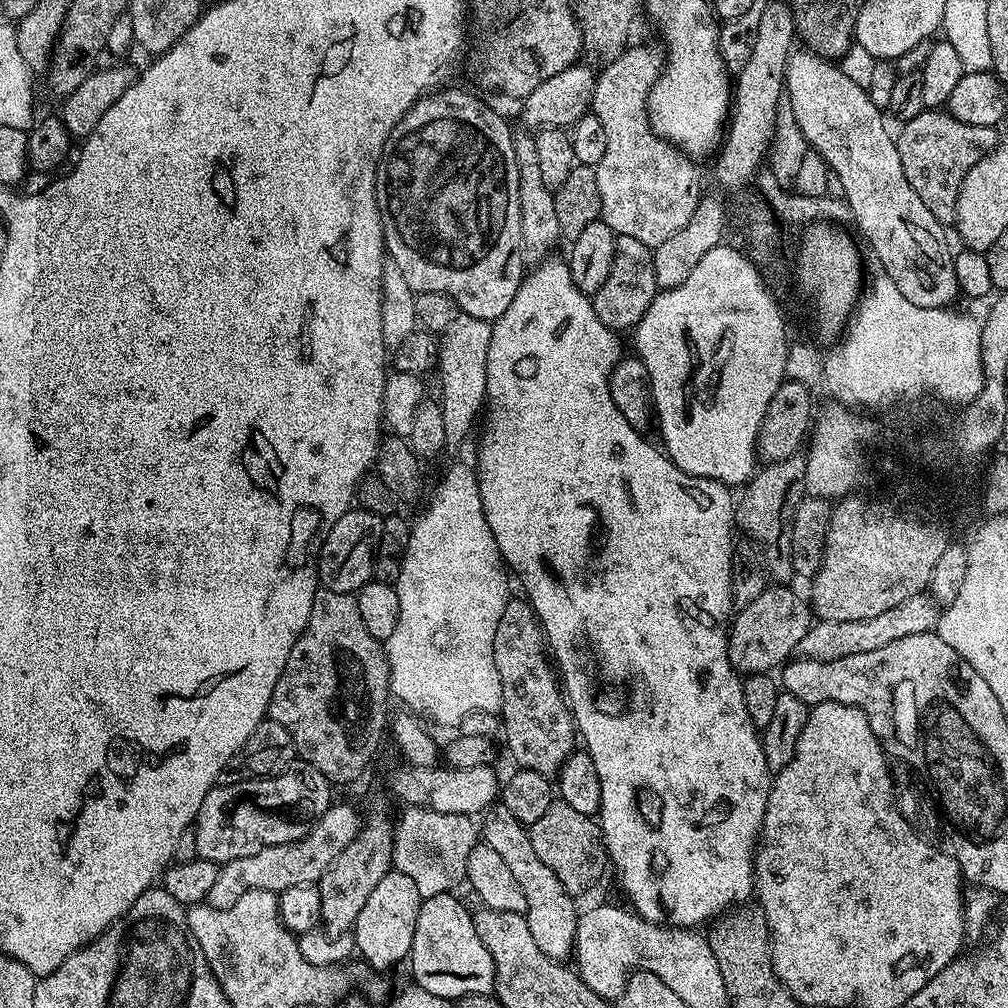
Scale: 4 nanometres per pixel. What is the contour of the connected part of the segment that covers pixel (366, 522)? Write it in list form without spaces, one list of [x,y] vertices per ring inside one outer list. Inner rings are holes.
[[[353,507],[330,530],[326,542],[320,551],[318,580],[327,591],[355,593],[367,584],[374,572],[374,557],[380,546],[383,519],[375,512],[366,512],[363,508]]]

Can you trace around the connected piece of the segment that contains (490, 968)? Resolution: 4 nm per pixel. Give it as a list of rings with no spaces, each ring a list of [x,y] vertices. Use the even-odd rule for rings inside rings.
[[[444,892],[421,899],[410,965],[411,979],[419,988],[456,1002],[464,995],[491,993],[496,987],[496,971],[490,950],[482,946],[474,930],[472,912],[464,909],[454,896]]]

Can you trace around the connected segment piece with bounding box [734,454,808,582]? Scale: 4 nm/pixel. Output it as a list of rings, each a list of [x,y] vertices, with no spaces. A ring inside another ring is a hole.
[[[797,454],[782,462],[764,464],[748,481],[743,489],[744,497],[739,497],[734,508],[734,520],[744,531],[747,539],[755,542],[764,553],[764,561],[768,567],[768,575],[773,581],[788,582],[793,579],[792,546],[786,529],[789,527],[794,506],[799,504],[806,495],[804,479],[806,478],[807,459]]]

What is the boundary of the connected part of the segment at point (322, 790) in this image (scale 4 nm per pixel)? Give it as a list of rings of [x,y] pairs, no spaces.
[[[307,762],[297,763],[276,776],[269,776],[267,780],[243,780],[237,784],[220,784],[212,788],[210,794],[206,794],[200,813],[194,821],[197,857],[202,860],[215,860],[221,865],[234,858],[258,854],[258,850],[266,846],[278,846],[300,840],[333,804],[332,791],[334,788],[329,780]]]

